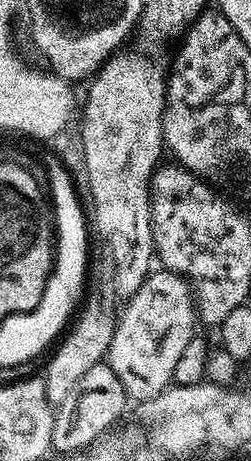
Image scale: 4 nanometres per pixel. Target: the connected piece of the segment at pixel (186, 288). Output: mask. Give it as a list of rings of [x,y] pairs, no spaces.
[[[164,267],[158,270],[158,273],[157,270],[150,272],[139,287],[139,291],[135,291],[135,295],[124,302],[125,310],[122,311],[121,318],[119,316],[116,318],[113,326],[114,337],[111,339],[111,347],[107,354],[107,364],[111,367],[111,371],[115,371],[119,383],[123,383],[123,391],[130,402],[150,401],[170,388],[174,380],[175,367],[178,366],[183,351],[199,329],[199,318],[190,282]]]

